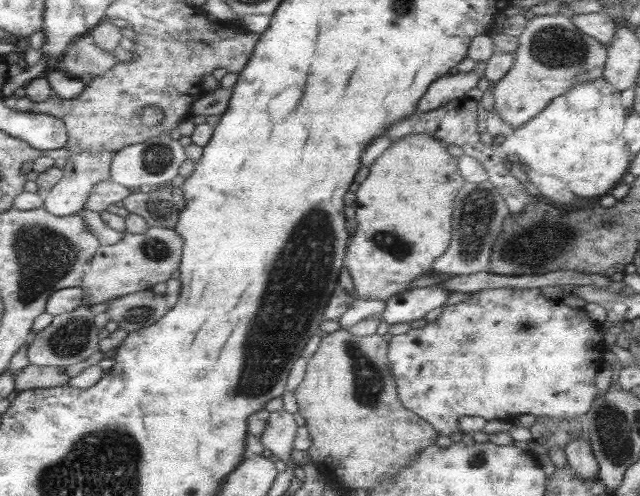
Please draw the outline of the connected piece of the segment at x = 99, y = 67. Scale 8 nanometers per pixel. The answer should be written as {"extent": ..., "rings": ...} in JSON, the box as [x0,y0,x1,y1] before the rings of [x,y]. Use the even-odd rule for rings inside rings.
{"extent":[55,35,119,79],"rings":[[[88,35],[75,39],[68,47],[55,69],[65,77],[79,79],[84,75],[99,77],[119,63],[113,51],[103,52],[98,49]]]}

